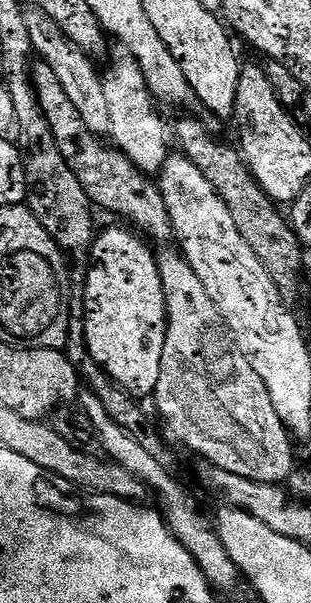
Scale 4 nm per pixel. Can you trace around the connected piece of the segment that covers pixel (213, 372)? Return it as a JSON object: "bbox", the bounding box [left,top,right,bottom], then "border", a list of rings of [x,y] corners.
{"bbox":[156,249,295,484],"border":[[[161,249],[156,257],[167,305],[156,414],[165,418],[168,434],[201,455],[197,457],[204,462],[251,481],[284,484],[295,470],[294,440],[279,413],[275,413],[263,377],[243,357],[215,301],[207,297],[203,281],[180,250]]]}

